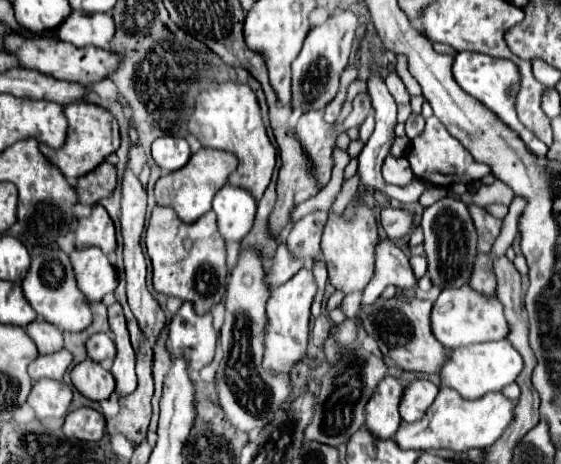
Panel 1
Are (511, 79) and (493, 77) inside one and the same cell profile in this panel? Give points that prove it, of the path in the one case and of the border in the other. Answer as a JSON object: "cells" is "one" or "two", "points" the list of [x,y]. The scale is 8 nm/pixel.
{"cells":"one","points":[[493,70]]}

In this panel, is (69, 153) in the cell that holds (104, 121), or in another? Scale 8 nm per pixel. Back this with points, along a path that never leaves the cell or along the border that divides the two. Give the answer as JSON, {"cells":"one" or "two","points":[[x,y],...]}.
{"cells":"one","points":[[90,143]]}

